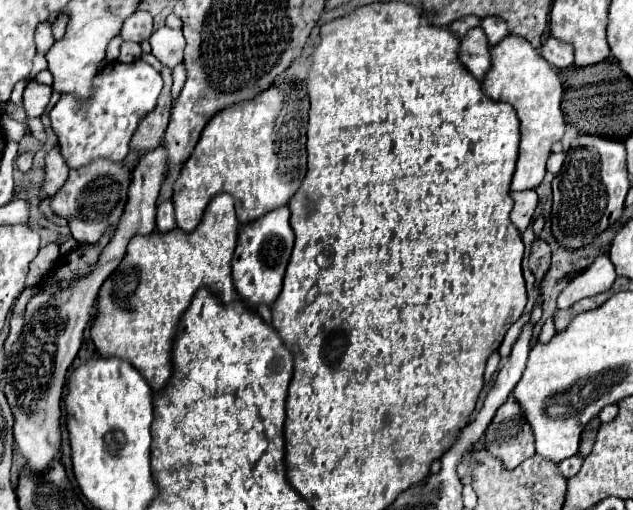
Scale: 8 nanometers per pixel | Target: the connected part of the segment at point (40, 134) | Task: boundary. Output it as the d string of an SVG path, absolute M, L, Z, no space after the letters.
M38 117L38 119L30 119L30 133L32 133L38 141L42 141L42 143L46 143L46 139L48 139L46 129L44 129L40 117Z

